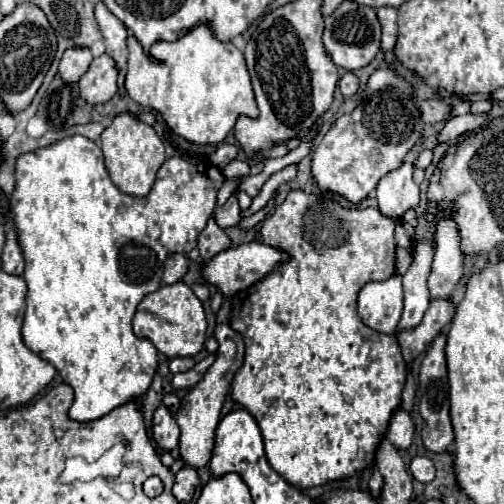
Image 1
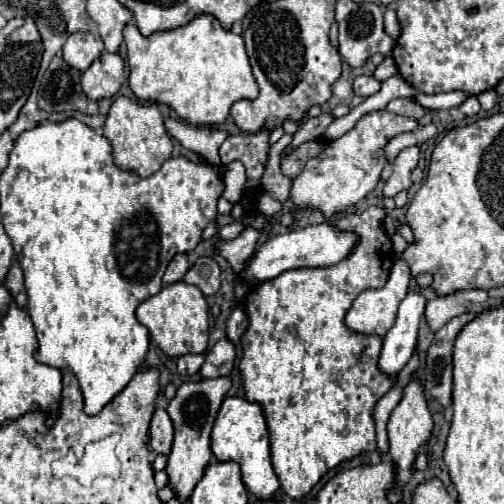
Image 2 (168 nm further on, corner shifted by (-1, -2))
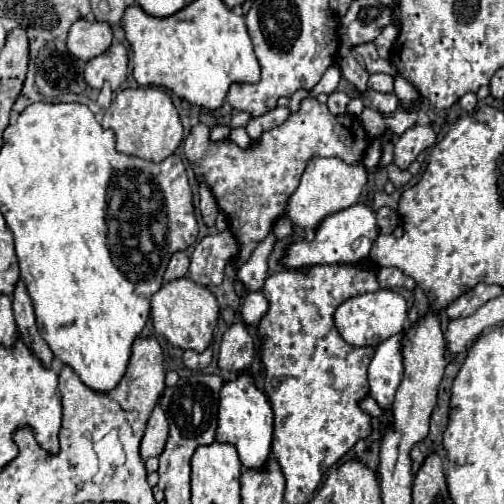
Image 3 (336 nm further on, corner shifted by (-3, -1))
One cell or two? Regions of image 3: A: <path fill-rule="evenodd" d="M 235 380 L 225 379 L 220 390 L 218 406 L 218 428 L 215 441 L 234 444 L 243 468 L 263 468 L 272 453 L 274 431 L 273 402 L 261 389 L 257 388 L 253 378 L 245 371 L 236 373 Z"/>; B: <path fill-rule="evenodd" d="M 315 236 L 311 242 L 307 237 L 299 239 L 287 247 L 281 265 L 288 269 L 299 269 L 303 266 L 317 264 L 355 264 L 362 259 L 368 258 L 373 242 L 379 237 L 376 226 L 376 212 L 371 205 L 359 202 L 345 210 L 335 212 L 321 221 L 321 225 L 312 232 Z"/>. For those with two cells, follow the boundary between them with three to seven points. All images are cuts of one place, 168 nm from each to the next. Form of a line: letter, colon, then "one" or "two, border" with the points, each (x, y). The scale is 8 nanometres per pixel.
A: one
B: one

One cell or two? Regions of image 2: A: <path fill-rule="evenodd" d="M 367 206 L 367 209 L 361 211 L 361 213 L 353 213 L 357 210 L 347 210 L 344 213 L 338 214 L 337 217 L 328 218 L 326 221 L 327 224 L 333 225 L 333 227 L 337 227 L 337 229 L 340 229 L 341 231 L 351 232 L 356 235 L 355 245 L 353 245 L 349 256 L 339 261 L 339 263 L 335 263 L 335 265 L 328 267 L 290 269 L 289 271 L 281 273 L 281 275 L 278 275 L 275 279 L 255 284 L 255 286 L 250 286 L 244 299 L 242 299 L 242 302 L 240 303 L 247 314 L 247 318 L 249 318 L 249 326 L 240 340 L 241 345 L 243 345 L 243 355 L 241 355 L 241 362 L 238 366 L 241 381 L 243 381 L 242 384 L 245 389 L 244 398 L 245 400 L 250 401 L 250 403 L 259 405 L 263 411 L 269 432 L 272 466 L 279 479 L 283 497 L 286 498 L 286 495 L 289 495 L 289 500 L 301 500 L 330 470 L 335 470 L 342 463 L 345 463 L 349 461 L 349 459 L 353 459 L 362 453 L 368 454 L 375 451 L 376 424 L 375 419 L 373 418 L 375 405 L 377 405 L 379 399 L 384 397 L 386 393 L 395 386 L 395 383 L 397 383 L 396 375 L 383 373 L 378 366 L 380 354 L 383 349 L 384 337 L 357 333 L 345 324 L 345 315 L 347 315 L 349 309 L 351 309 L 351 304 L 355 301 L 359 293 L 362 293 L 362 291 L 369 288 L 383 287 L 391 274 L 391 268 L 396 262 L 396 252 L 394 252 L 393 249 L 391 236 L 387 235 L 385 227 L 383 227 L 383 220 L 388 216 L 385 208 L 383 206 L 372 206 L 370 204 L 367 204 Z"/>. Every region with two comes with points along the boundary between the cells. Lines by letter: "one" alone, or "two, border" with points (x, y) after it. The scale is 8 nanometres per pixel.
A: one

